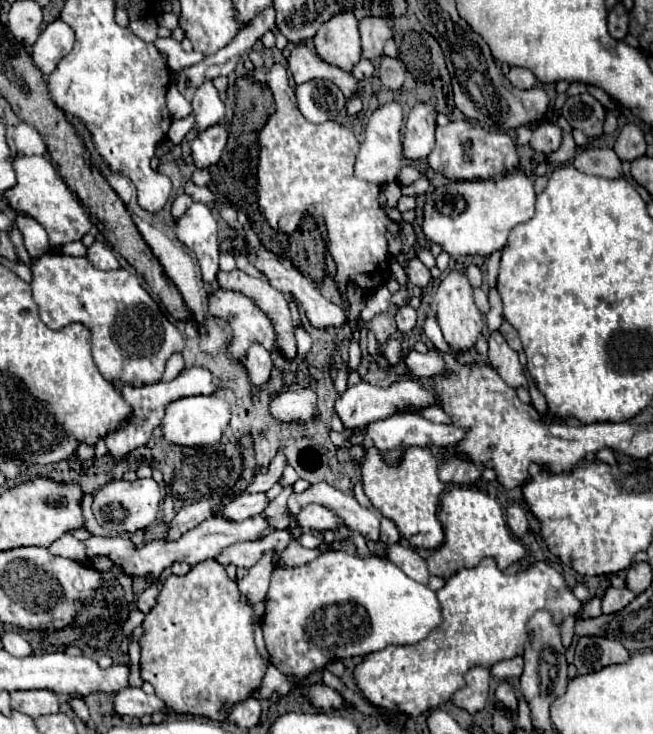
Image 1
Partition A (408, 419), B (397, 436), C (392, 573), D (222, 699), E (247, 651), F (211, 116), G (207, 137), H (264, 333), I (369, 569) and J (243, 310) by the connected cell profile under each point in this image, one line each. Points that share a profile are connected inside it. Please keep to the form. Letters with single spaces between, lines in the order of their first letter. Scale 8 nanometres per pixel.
A B
C I
D E
F
G
H J

